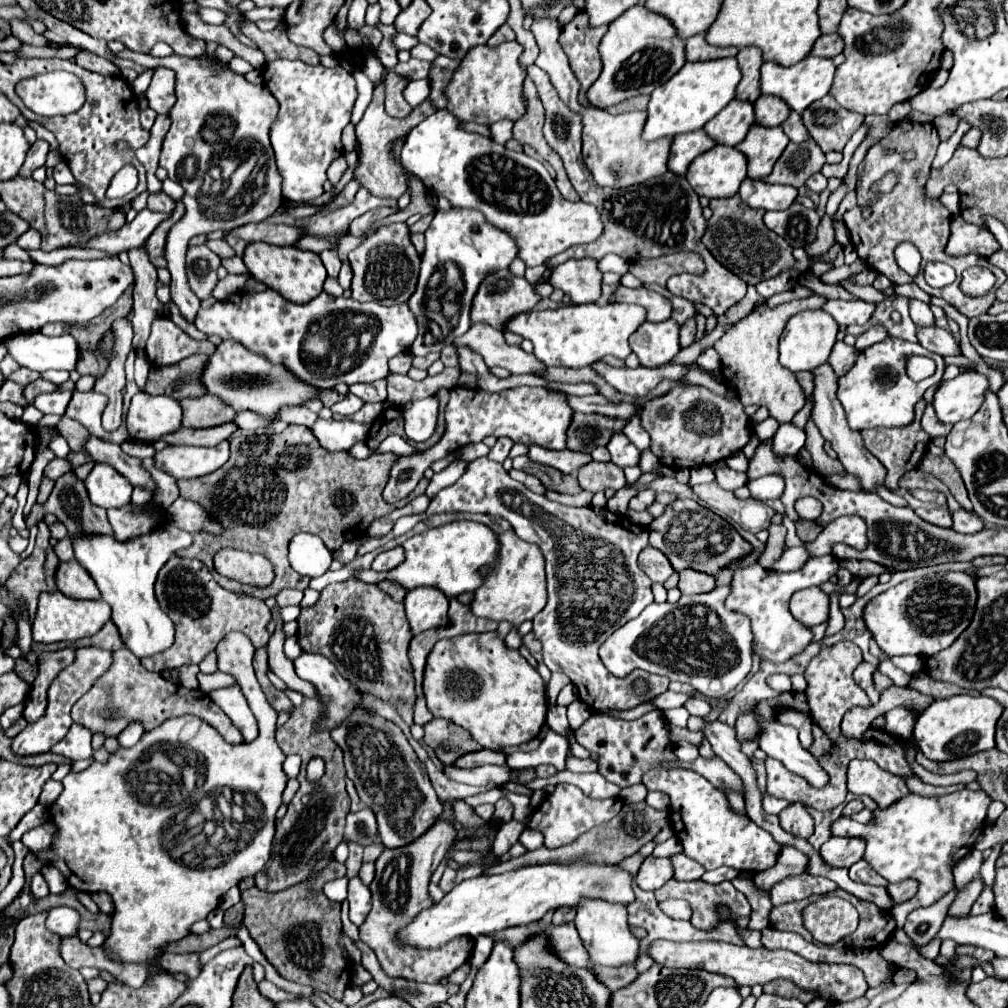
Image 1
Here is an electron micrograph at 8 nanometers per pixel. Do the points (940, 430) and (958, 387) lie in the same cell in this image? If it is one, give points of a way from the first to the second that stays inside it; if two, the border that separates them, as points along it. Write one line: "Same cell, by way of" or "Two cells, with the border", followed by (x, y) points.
Two cells, with the border (940, 383), (939, 389), (935, 392), (933, 406), (935, 412), (937, 413), (938, 419), (941, 420), (941, 422), (949, 423), (952, 425)

